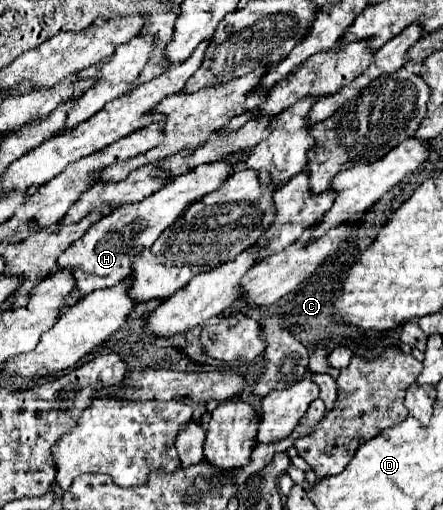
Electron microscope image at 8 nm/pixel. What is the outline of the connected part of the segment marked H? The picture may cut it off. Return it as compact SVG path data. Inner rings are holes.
M235 151L221 161L197 165L191 171L175 177L167 187L149 195L147 199L143 199L139 203L125 203L121 207L115 207L115 211L111 211L101 221L97 221L77 243L73 243L63 255L59 255L57 269L69 265L77 279L77 287L69 295L67 303L75 305L83 295L87 295L95 289L117 285L119 281L129 277L135 255L139 255L139 251L143 251L143 249L149 249L157 241L157 237L167 227L171 227L171 223L175 223L175 219L191 203L195 203L199 197L219 189L233 175L237 165L241 161L245 161L247 157L249 157L249 151Z

